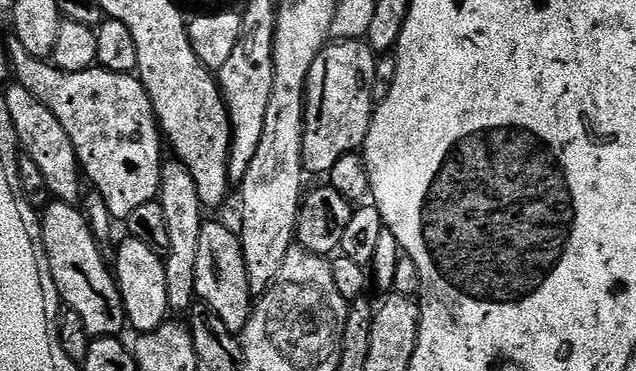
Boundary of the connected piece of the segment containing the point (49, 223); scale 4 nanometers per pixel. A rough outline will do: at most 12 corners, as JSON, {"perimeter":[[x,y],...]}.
{"perimeter":[[42,209],[60,301],[91,337],[122,337],[119,283],[86,215]]}

